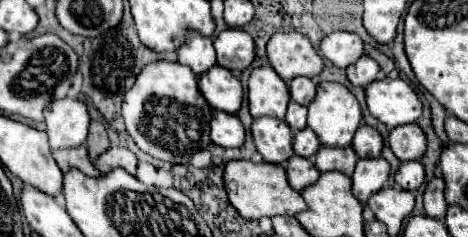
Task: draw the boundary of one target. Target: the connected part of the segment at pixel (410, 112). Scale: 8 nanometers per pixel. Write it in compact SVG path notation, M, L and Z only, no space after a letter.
M388 76L366 86L366 106L370 114L388 128L412 124L422 114L422 104L416 92L402 78L392 80Z

